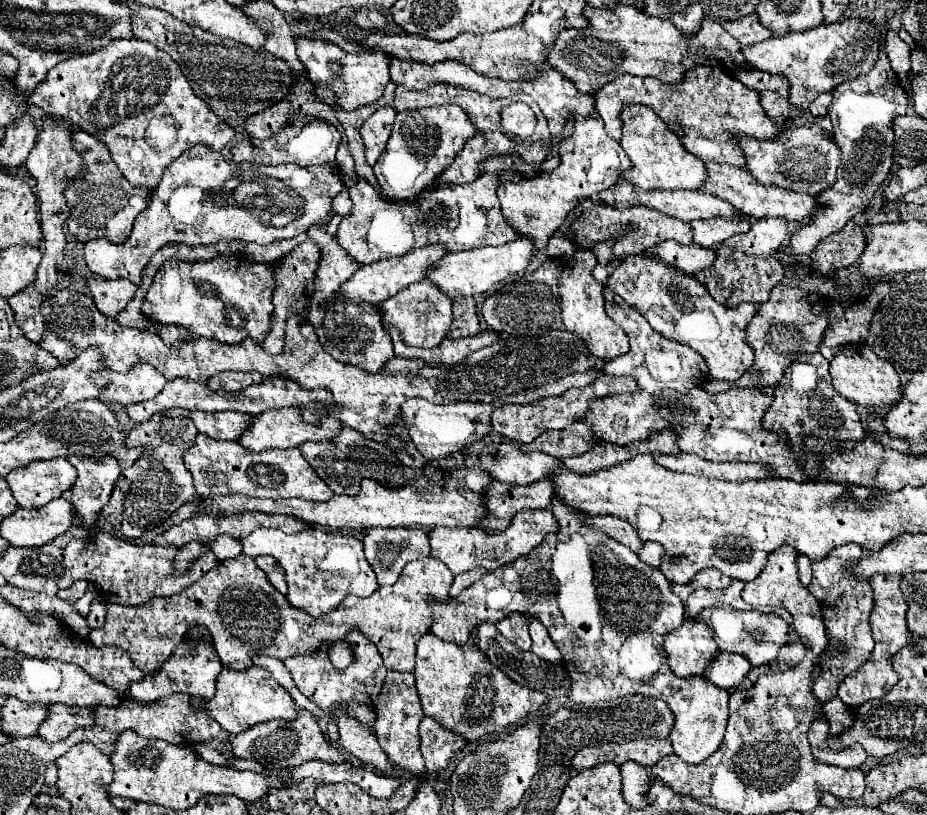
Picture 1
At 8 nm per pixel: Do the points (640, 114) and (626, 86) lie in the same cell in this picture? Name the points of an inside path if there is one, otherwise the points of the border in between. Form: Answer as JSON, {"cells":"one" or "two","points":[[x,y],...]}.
{"cells":"two","points":[[619,141],[621,139],[621,108],[625,104],[649,105],[658,114],[658,117],[661,117],[670,126],[670,129],[676,132]]}

